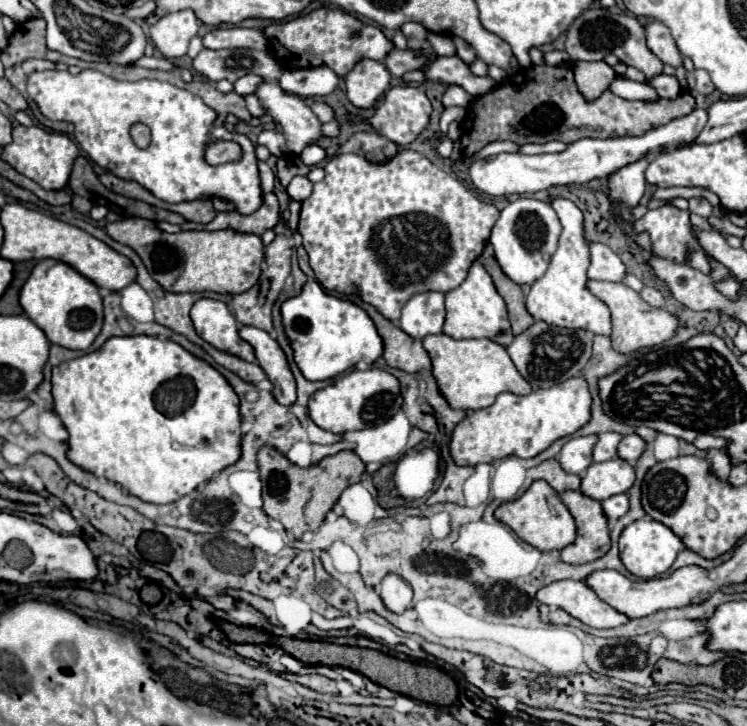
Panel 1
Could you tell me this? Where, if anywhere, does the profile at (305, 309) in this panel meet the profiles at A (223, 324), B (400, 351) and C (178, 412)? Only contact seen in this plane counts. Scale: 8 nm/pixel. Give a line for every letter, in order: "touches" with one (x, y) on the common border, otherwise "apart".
A: apart
B: touches (372, 322)
C: apart

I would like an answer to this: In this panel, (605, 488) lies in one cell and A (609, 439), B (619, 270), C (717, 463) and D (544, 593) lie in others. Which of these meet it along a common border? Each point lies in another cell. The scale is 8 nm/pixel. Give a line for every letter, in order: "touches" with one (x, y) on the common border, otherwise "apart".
A: touches (604, 461)
B: apart
C: apart
D: apart

